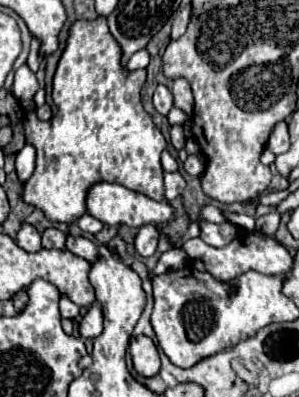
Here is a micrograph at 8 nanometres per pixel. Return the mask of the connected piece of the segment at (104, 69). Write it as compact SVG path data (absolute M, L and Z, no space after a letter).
M103 16L97 20L77 20L69 30L69 40L53 78L53 102L57 106L57 114L49 122L41 122L37 116L27 114L25 134L27 142L37 150L37 162L35 172L23 184L23 200L43 210L53 222L69 224L85 214L85 206L79 206L79 202L85 202L87 190L95 182L117 182L133 192L149 196L151 200L165 200L159 156L167 142L141 106L139 90L145 82L145 70L125 72L119 60L121 48L113 40Z

